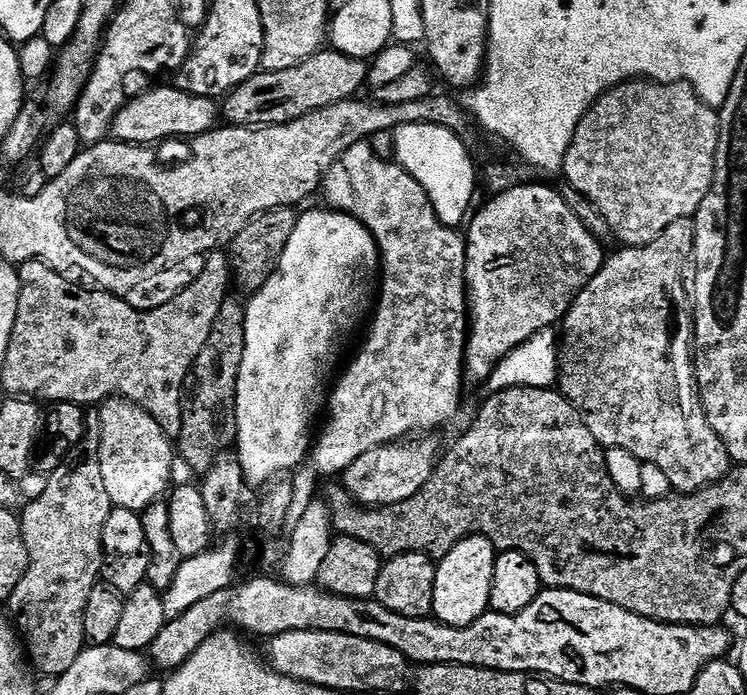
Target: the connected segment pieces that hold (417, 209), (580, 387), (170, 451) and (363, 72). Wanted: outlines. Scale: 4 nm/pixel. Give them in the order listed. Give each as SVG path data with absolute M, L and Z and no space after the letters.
M361 142L350 146L348 150L343 152L334 162L334 166L328 175L324 177L322 185L322 196L324 196L329 205L333 209L348 213L349 216L355 216L367 226L372 232L372 237L376 240L376 247L380 250L380 262L382 265L382 279L378 284L378 299L374 304L374 315L371 317L372 329L368 332L368 337L364 340L364 345L360 348L360 353L353 358L348 364L348 369L344 373L339 373L338 379L335 381L334 387L331 389L330 395L326 400L326 413L328 412L328 421L324 424L324 429L319 429L318 439L313 443L310 449L310 464L317 469L321 477L336 476L343 474L350 465L358 458L362 458L362 454L366 454L366 450L374 450L381 448L383 444L394 444L403 441L405 438L411 437L413 434L428 434L431 428L440 428L443 424L448 424L460 412L460 387L466 381L466 361L464 358L464 350L468 346L468 330L470 327L470 316L466 311L468 306L468 286L464 283L464 275L466 274L466 262L468 261L468 245L465 237L461 235L455 228L448 228L438 218L438 214L430 198L426 194L426 190L422 190L422 186L414 179L405 168L401 168L399 164L391 159L383 160L374 149L371 143Z
M689 218L670 222L668 229L646 246L624 246L621 252L611 253L563 316L564 337L558 340L558 391L580 409L590 434L605 449L621 448L645 464L659 466L680 494L717 484L730 471L722 438L714 434L700 407L693 381L679 376L680 368L672 357L676 348L672 341L672 303L676 300L676 284L684 280L684 263L689 263L695 246L696 221Z
M121 396L106 398L98 412L98 456L102 478L113 507L143 513L171 487L171 470L176 450L153 416L139 404Z
M321 50L298 66L290 66L290 70L261 70L223 97L223 119L225 116L229 125L239 129L294 122L334 102L353 99L359 93L356 91L368 84L369 67L368 60L359 60L335 50Z

